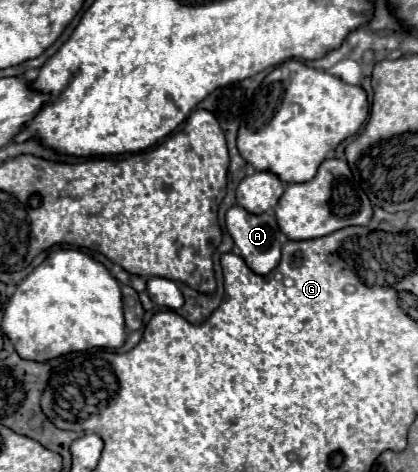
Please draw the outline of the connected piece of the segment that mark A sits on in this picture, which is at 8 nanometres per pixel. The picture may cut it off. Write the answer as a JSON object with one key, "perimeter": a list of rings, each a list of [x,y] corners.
{"perimeter":[[[236,205],[226,213],[226,229],[232,235],[236,247],[240,249],[242,259],[256,275],[268,275],[272,269],[276,269],[276,265],[280,263],[280,249],[288,239],[278,229],[278,223],[272,211],[262,213],[262,215],[252,215],[246,209]]]}

